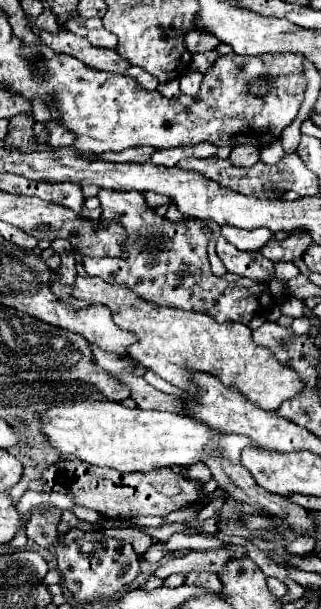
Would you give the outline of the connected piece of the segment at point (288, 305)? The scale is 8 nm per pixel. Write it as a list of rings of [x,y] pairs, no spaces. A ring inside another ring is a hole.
[[[285,299],[281,305],[281,315],[289,315],[289,317],[305,317],[305,303],[301,299]]]

